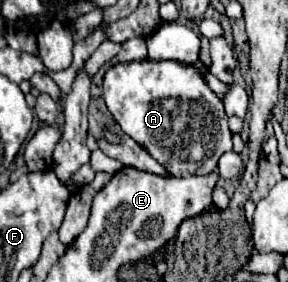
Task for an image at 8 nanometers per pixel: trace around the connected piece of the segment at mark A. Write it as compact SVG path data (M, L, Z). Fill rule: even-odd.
M150 59L118 63L104 73L102 97L122 131L136 143L140 143L174 177L208 175L216 171L220 155L232 151L232 133L228 129L228 115L224 111L222 99L214 91L210 91L200 71L192 65Z

